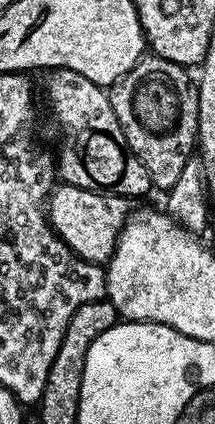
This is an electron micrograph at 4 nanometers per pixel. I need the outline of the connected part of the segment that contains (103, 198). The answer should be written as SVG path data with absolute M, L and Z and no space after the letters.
M57 184L48 194L46 216L52 230L61 237L84 261L106 263L112 258L116 249L116 241L124 230L124 222L130 216L129 198L119 197L113 193L95 193L82 187Z

